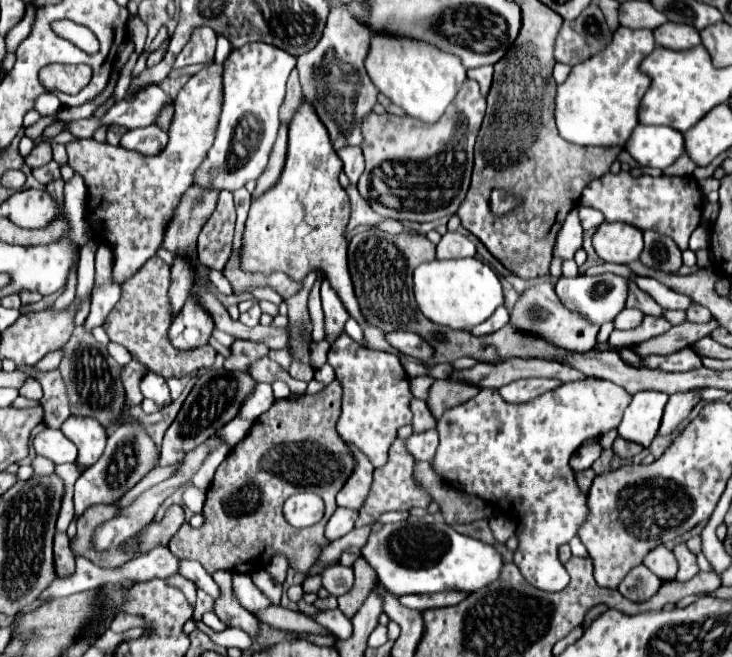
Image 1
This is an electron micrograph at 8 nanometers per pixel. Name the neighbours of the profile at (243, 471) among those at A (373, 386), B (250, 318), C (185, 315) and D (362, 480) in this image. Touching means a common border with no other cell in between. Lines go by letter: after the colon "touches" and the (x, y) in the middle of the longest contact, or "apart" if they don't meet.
A: touches (340, 411)
B: apart
C: apart
D: touches (350, 474)

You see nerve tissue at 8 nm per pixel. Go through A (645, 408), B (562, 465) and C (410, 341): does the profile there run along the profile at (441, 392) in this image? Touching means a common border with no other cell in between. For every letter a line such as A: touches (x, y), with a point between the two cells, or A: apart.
A: apart
B: touches (457, 405)
C: apart

